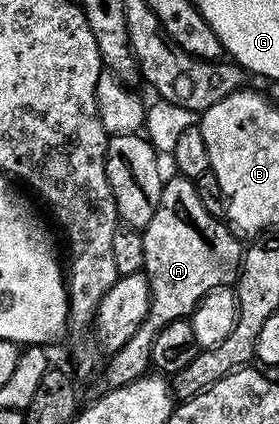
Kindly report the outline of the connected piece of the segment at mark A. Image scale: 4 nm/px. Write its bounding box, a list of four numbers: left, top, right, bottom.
[106,177,244,387]

